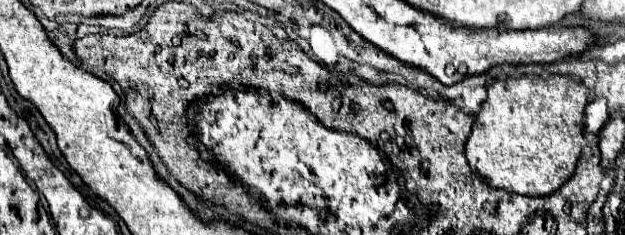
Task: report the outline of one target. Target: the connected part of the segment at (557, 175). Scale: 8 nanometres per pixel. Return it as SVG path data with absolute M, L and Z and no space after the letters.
M556 74L556 76L550 76L548 80L544 80L540 76L520 76L520 78L508 78L508 80L494 80L488 86L488 96L482 102L482 108L476 114L476 120L474 120L474 126L472 126L472 134L466 140L466 160L468 160L470 168L476 174L480 174L488 182L488 186L492 186L492 188L500 188L500 190L516 192L516 194L524 194L524 196L534 196L534 198L552 194L572 176L576 160L580 156L580 146L582 146L582 136L584 136L584 108L588 104L588 94L590 94L588 88L572 76L558 76Z

